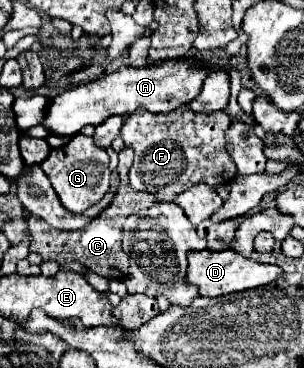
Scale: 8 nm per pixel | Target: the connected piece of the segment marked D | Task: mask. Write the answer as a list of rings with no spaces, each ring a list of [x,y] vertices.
[[[231,249],[225,251],[191,251],[189,253],[189,267],[187,267],[187,283],[195,285],[199,289],[199,295],[203,297],[221,297],[235,291],[245,291],[253,287],[267,285],[275,281],[281,275],[281,269],[277,265],[263,265],[253,259],[247,259]]]

